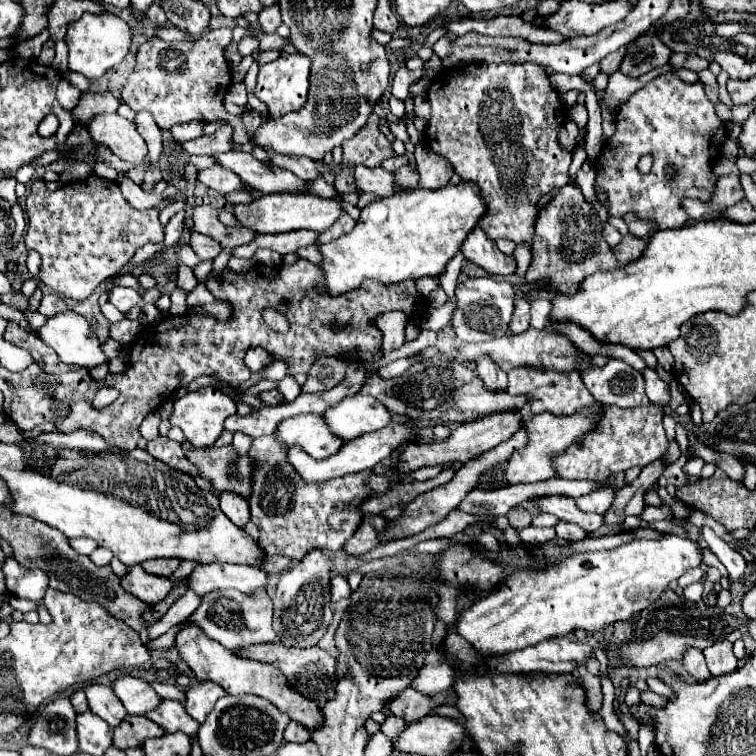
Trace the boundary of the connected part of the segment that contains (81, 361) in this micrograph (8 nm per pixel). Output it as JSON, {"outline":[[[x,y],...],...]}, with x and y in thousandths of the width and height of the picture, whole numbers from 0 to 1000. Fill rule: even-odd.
{"outline":[[[85,411],[66,419],[63,427],[50,435],[50,443],[79,470],[87,483],[119,491],[135,480],[143,480],[135,454],[124,443],[122,433],[98,411]]]}

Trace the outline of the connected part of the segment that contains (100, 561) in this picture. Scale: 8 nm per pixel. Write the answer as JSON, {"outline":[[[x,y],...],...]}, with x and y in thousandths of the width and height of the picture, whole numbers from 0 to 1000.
{"outline":[[[130,724],[130,726],[124,729],[124,737],[119,737],[119,739],[124,742],[126,747],[134,750],[144,747],[149,735],[149,731],[143,725]]]}

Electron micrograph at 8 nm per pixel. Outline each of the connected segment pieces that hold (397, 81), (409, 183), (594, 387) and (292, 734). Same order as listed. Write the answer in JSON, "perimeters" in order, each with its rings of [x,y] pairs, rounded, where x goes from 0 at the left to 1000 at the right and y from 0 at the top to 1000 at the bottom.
{"perimeters":[[[[529,89],[529,91],[524,94],[524,99],[521,99],[521,104],[519,104],[519,118],[516,118],[519,126],[526,128],[529,134],[537,134],[542,112],[550,110],[550,107],[558,102],[558,97],[561,97],[558,91],[542,94],[542,91],[537,91],[537,89]]],[[[540,216],[532,218],[526,226],[521,226],[521,242],[529,250],[548,250],[548,247],[553,247],[553,239],[556,239],[553,226],[545,224]]],[[[804,475],[799,485],[780,485],[770,491],[770,504],[775,504],[778,517],[796,536],[857,536],[849,493],[820,475]]],[[[386,954],[386,956],[381,959],[381,964],[376,967],[376,978],[378,978],[378,980],[389,980],[389,983],[402,983],[402,980],[410,980],[413,975],[410,975],[410,967],[402,964],[399,956]]]]}

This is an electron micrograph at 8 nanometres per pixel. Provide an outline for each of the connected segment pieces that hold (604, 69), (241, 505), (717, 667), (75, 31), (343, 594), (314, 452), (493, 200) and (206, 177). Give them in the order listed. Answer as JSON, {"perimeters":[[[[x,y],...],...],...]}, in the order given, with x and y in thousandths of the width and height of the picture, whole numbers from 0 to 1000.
{"perimeters":[[[[823,62],[823,65],[817,65],[817,67],[807,70],[807,73],[802,73],[802,78],[794,81],[794,97],[810,99],[820,89],[820,81],[823,81],[825,70],[828,70],[828,62]]],[[[296,649],[291,655],[291,673],[299,679],[299,684],[323,700],[323,694],[331,689],[331,673],[328,673],[328,663],[315,655],[315,652],[302,652]]],[[[947,848],[944,853],[931,858],[931,869],[937,877],[937,885],[942,893],[963,893],[976,885],[976,872],[968,864],[968,851],[966,848]]],[[[114,17],[111,22],[106,22],[103,28],[98,28],[90,36],[90,44],[85,49],[93,75],[90,75],[90,89],[101,97],[108,97],[116,104],[130,104],[135,102],[143,91],[148,91],[151,86],[161,83],[167,70],[172,67],[172,57],[175,57],[175,38],[172,33],[159,25],[151,17],[135,17],[132,22]]],[[[444,761],[444,763],[439,763],[439,795],[444,798],[444,795],[450,795],[450,792],[458,792],[458,790],[463,790],[463,774],[460,774],[460,769],[458,769],[458,763],[452,763],[452,761]]],[[[423,549],[384,552],[381,557],[373,557],[370,567],[365,567],[362,575],[370,578],[378,589],[394,586],[415,607],[439,604],[458,586],[452,578],[439,573]]],[[[622,83],[622,86],[606,89],[606,91],[587,91],[571,104],[571,110],[566,115],[566,134],[571,139],[571,152],[569,152],[566,168],[561,173],[561,189],[566,189],[566,194],[571,194],[571,200],[577,200],[579,205],[590,208],[593,216],[598,216],[601,226],[611,234],[611,239],[627,239],[635,247],[638,261],[646,271],[646,282],[635,292],[635,300],[640,303],[640,308],[646,308],[648,316],[667,313],[680,321],[701,321],[706,313],[706,292],[712,287],[712,276],[709,276],[712,263],[717,258],[722,258],[725,253],[730,253],[733,247],[743,247],[746,242],[751,242],[751,221],[757,216],[757,202],[741,197],[741,192],[738,192],[738,173],[749,155],[746,155],[746,142],[741,136],[741,128],[728,112],[722,91],[709,83]]],[[[278,221],[278,224],[270,224],[270,226],[262,226],[262,239],[270,242],[272,247],[294,255],[294,258],[302,258],[302,255],[310,255],[315,250],[323,250],[325,245],[317,239],[317,234],[312,234],[312,229],[307,229],[304,224],[296,224],[296,221]]]]}

